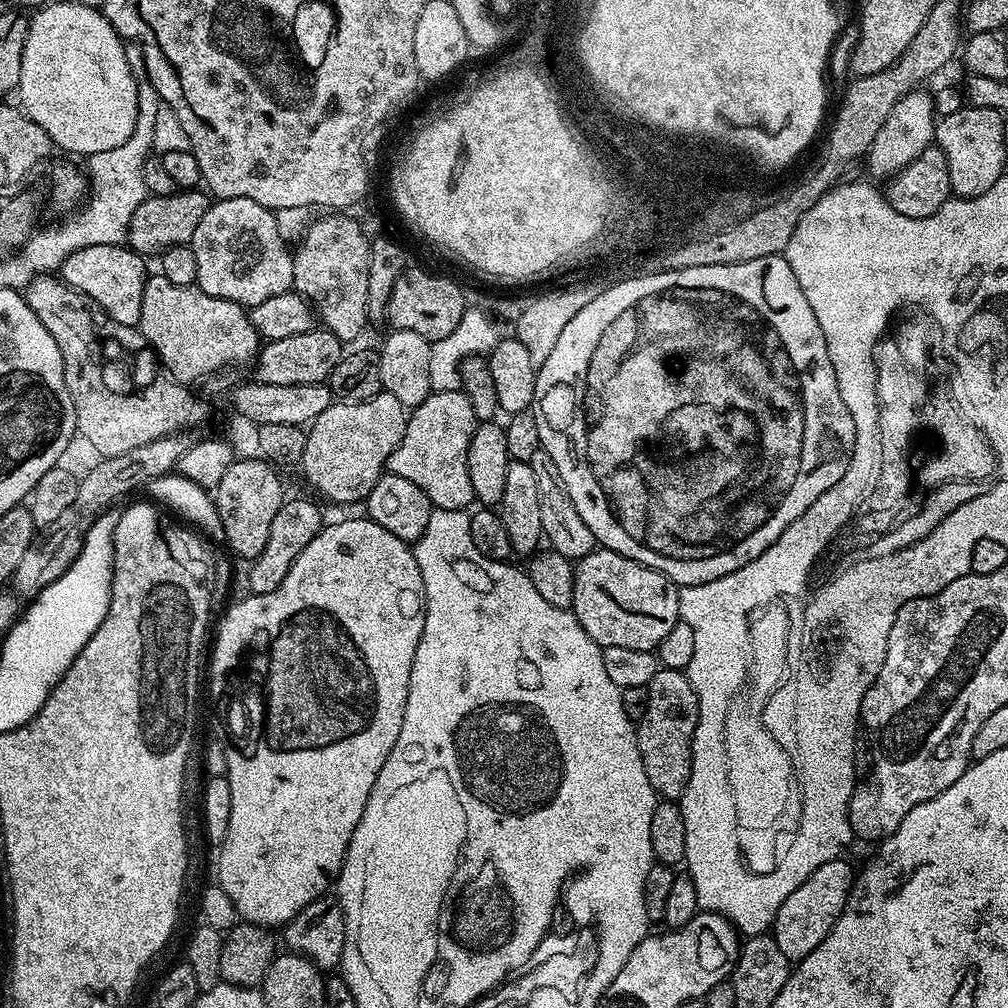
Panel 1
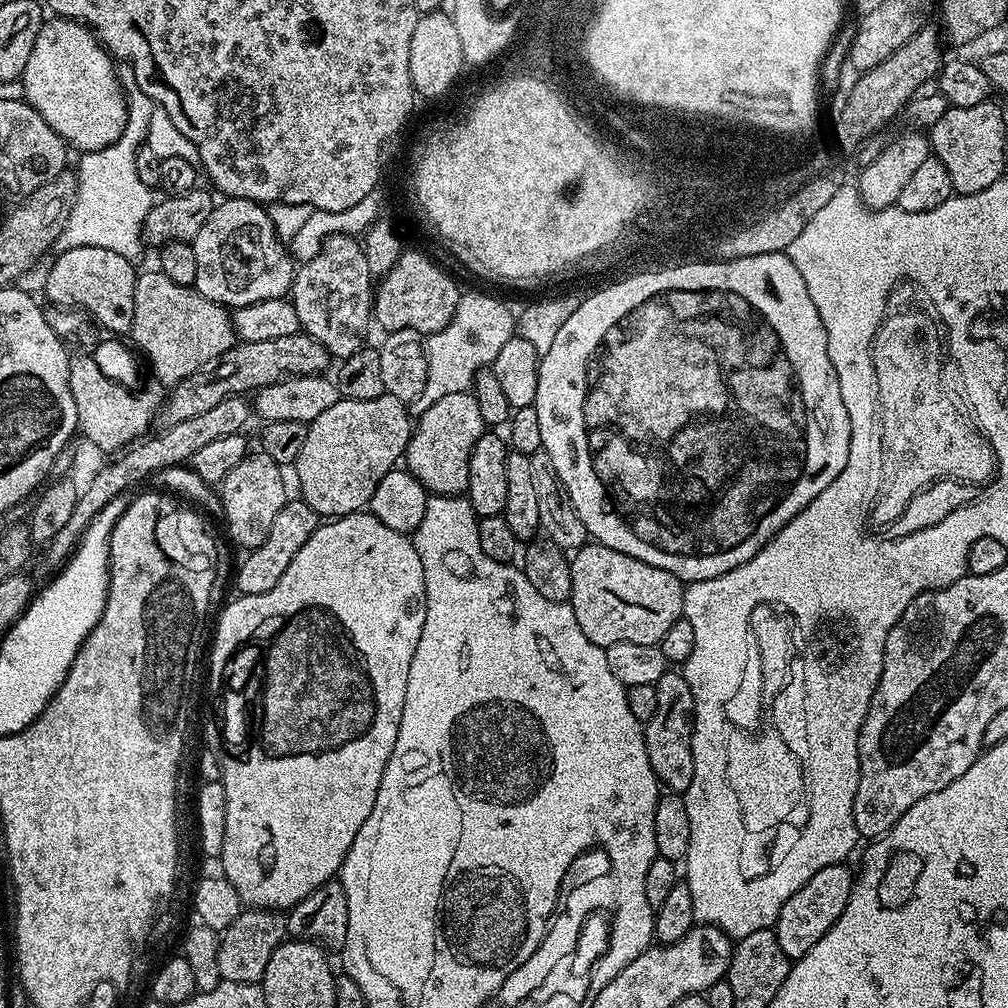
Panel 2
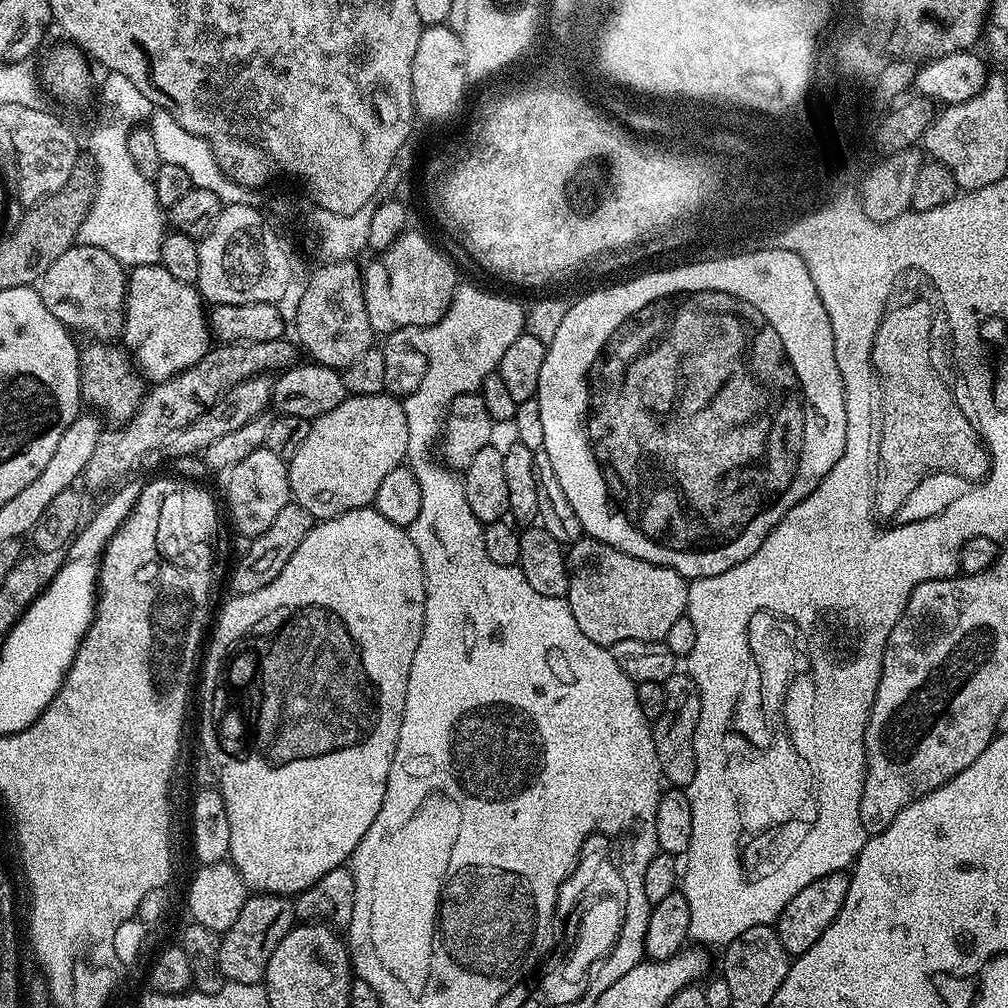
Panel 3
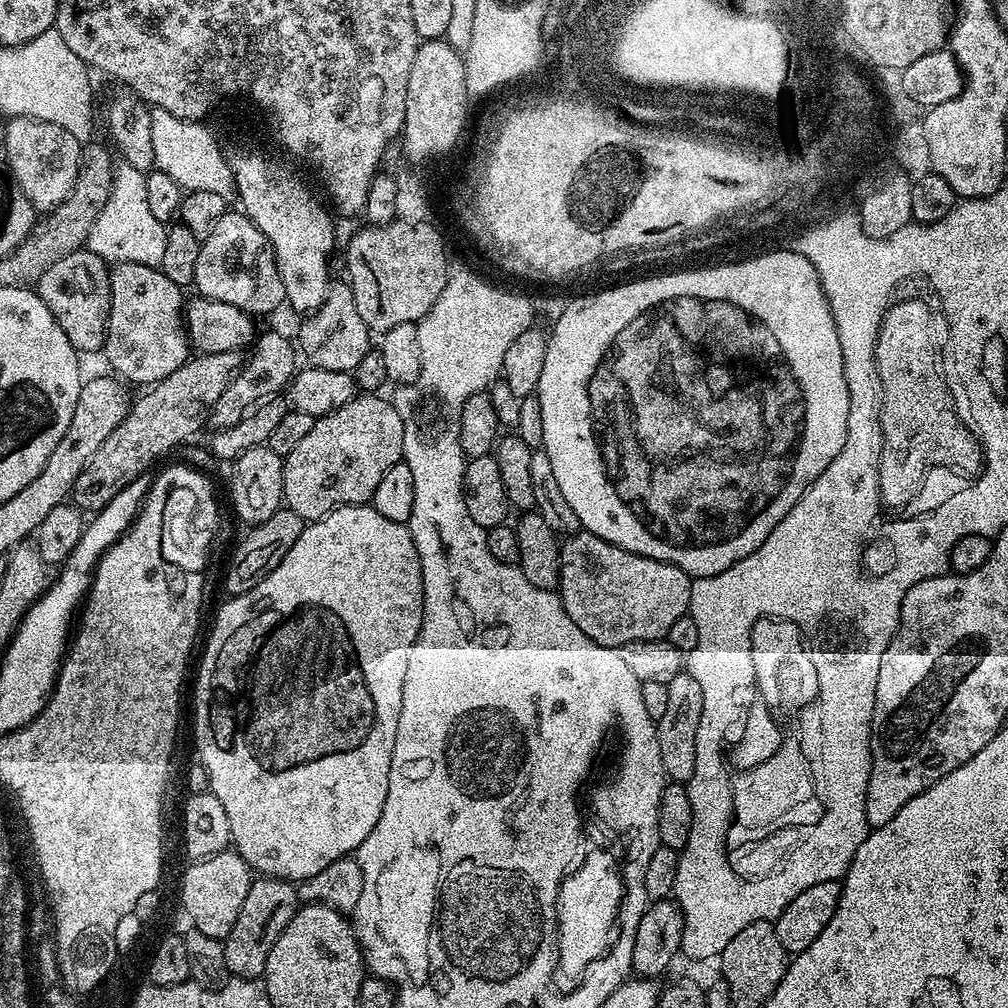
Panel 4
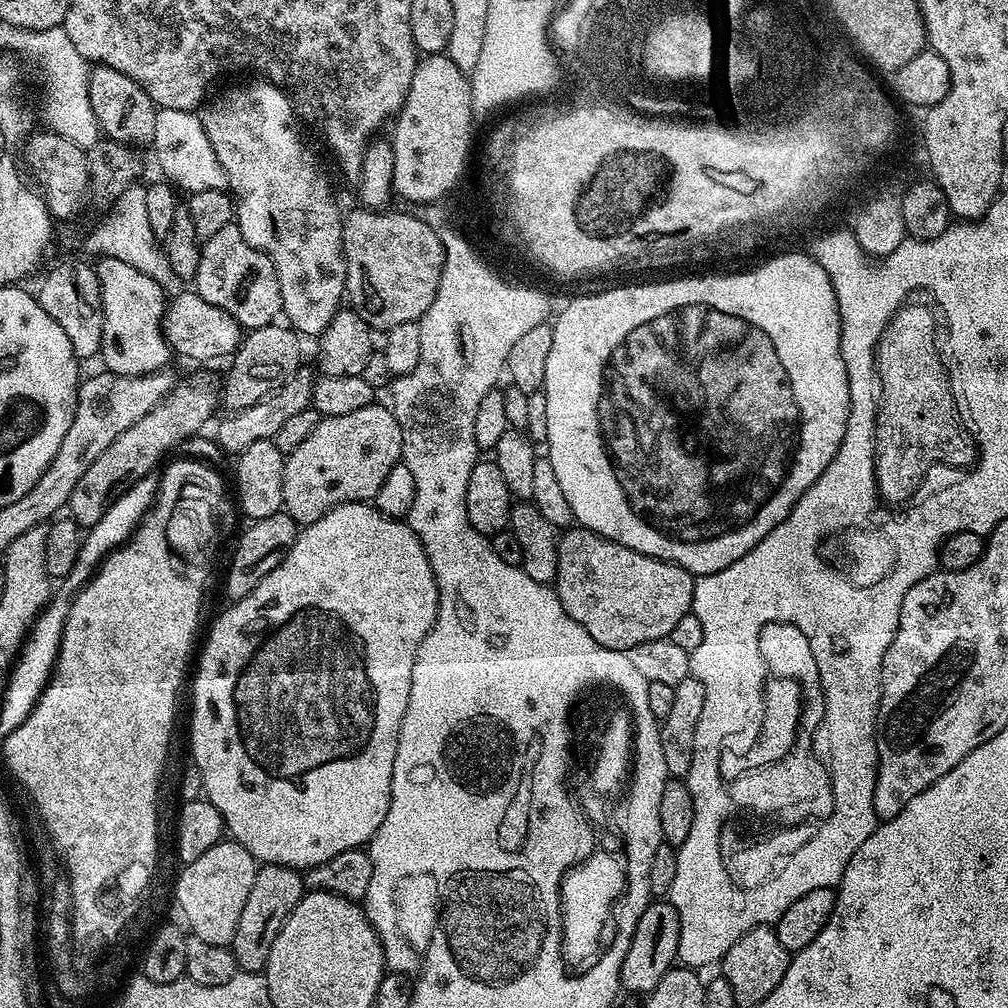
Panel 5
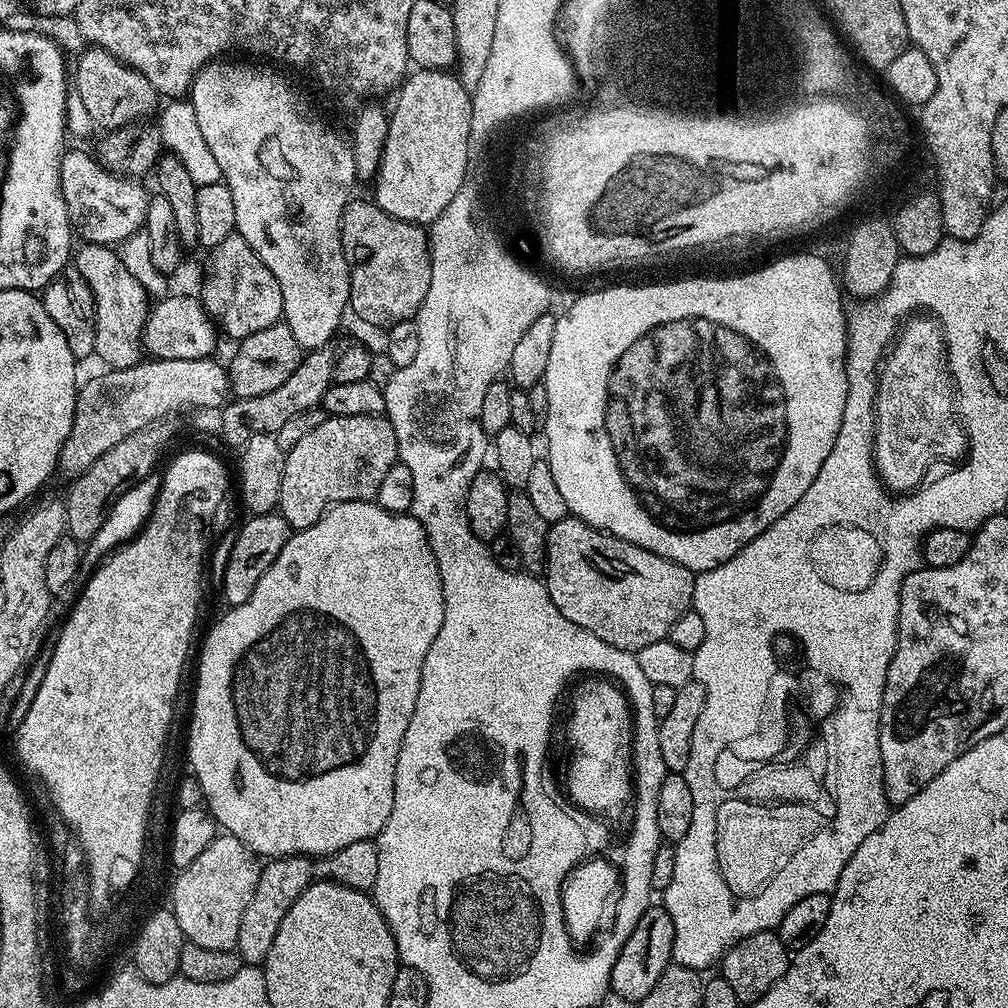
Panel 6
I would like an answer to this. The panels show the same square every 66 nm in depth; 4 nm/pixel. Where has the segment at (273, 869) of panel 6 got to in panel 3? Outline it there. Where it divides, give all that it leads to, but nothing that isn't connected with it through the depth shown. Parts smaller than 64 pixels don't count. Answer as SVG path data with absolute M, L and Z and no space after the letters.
M269 892L249 895L248 900L238 913L234 926L220 936L218 946L218 966L225 981L234 984L259 984L266 974L270 954L278 950L278 942L297 923L295 903L289 897L275 896Z

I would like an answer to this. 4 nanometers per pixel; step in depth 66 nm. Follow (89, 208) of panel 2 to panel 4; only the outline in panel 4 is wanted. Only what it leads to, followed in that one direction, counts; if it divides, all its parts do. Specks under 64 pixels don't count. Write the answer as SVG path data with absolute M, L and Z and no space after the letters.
M117 163L106 206L102 206L102 214L94 218L94 226L90 226L87 251L98 254L112 266L138 262L142 266L159 268L162 254L166 251L167 233L165 221L154 218L154 213L146 202L145 173L134 170L134 166L129 164Z

